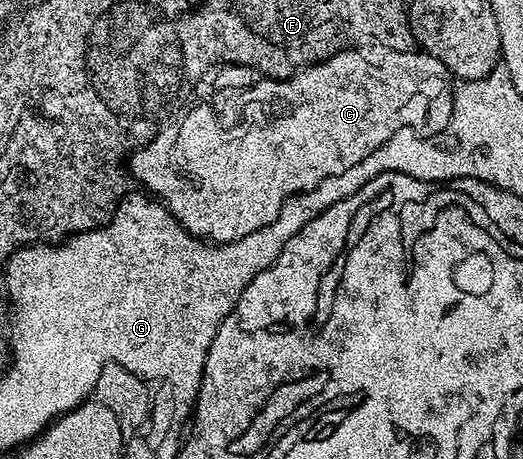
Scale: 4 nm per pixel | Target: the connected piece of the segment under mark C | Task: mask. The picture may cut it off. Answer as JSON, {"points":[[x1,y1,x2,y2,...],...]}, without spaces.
{"points":[[345,50,334,54,329,60,321,60,319,64,309,64,308,67,299,69,294,76,257,79,258,82,253,88,244,88,241,92,232,92,229,96,222,97,220,108,215,108,212,104,200,104,197,108,192,109,189,107,183,113,183,115,185,114,184,121,176,128,176,141,172,144,172,160,180,172,171,172,168,169,168,136,167,131,161,130,147,144,131,153,131,175,134,177,135,183,137,180,138,183,145,184,145,186,140,186,147,189,153,197,158,198,159,203,172,213,173,218,190,235,214,244,229,244,246,238,246,234,254,234,254,230,276,220,282,206,291,196,297,196,300,192,318,186,318,182,322,182,326,178,342,174,342,170,350,170,350,166,358,166,358,162,362,162,362,158,366,158,366,154,374,154,374,150,378,150,378,146,382,146,382,142,389,140,398,130,413,128,421,136,437,136,441,130,448,127,454,107,454,77,448,67,442,62,438,62,438,58,434,58,429,52,415,51,392,52,389,56,382,57,377,64,368,64,367,58,359,56,356,50]]}

